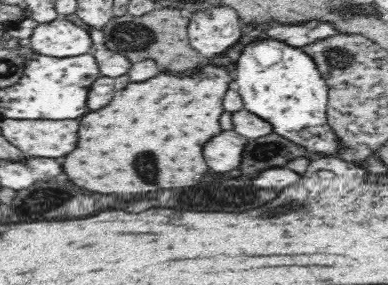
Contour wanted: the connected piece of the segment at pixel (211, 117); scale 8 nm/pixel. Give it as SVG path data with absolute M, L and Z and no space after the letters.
M205 66L191 76L157 74L147 82L131 82L119 90L109 106L89 112L81 118L77 148L63 158L63 170L69 180L91 192L109 194L139 194L159 188L185 188L195 186L207 172L203 160L203 146L209 138L221 132L219 118L223 114L223 96L233 78L221 66Z

